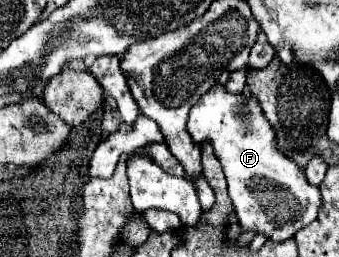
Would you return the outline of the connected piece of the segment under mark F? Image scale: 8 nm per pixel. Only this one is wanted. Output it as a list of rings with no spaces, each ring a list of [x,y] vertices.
[[[217,83],[193,105],[187,131],[197,145],[211,143],[215,149],[243,231],[263,233],[271,241],[287,241],[315,221],[323,203],[319,187],[305,179],[305,169],[299,169],[295,161],[279,151],[275,145],[275,129],[263,117],[263,109],[259,109],[255,97],[229,93]]]

